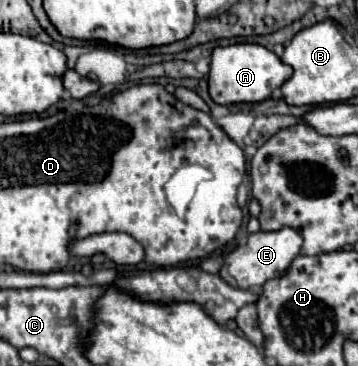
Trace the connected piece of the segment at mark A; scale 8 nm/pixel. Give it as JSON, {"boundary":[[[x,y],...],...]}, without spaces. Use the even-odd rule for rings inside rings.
{"boundary":[[[232,44],[216,46],[212,50],[212,62],[208,72],[208,90],[216,104],[240,104],[262,102],[274,88],[282,86],[292,76],[292,68],[282,64],[280,58],[260,44]]]}

